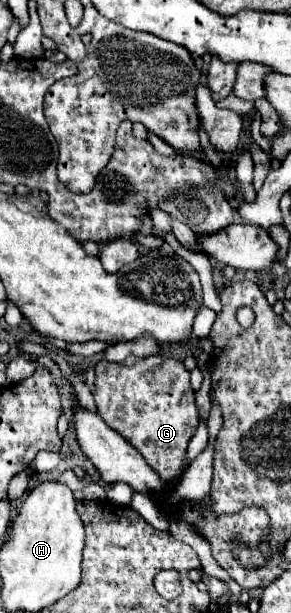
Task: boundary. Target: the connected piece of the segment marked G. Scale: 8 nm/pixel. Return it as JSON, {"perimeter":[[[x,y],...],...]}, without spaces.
{"perimeter":[[[152,355],[152,357],[128,357],[122,363],[108,363],[98,361],[96,363],[96,393],[94,401],[98,407],[98,415],[104,419],[104,423],[118,431],[128,443],[132,443],[146,459],[146,463],[162,477],[162,479],[178,479],[178,471],[184,463],[188,441],[194,437],[196,427],[200,423],[198,411],[194,405],[194,391],[190,387],[190,373],[180,361],[174,361],[170,357]]]}

